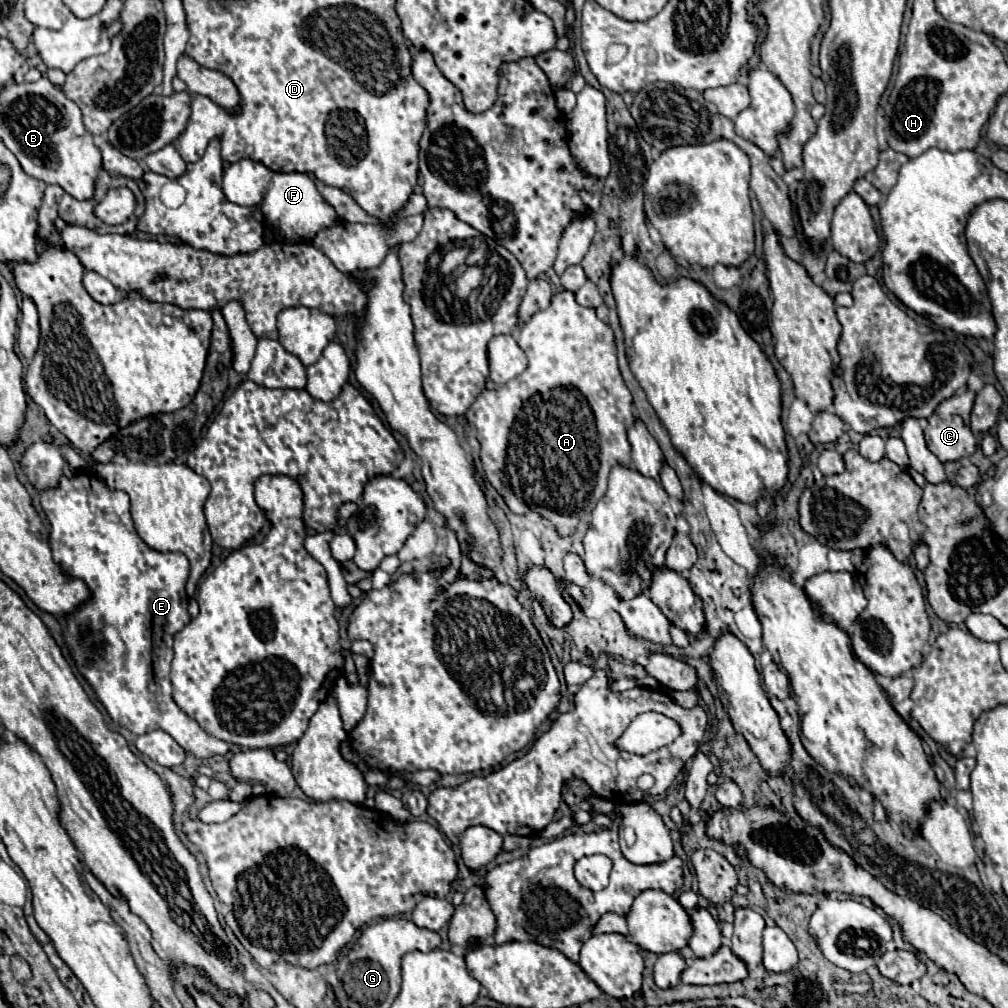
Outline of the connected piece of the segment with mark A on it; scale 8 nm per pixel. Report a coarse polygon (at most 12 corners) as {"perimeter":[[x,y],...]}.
{"perimeter":[[574,292],[464,418],[514,514],[566,538],[632,464],[612,328]]}

